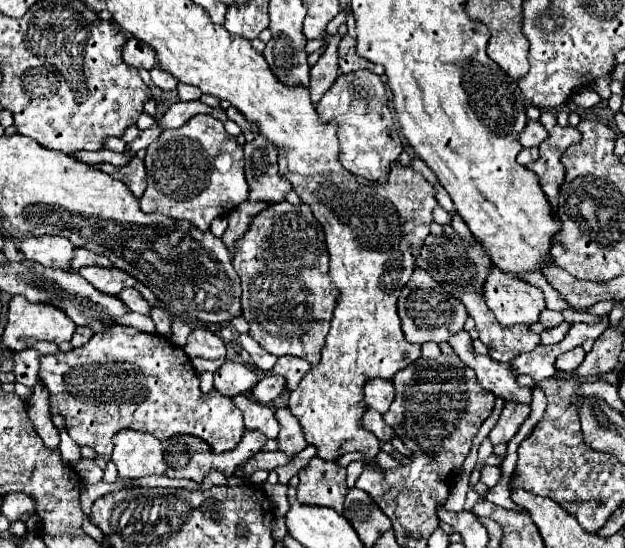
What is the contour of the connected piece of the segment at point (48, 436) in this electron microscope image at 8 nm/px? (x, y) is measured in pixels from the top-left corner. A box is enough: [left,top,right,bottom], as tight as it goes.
[27,384,59,450]

